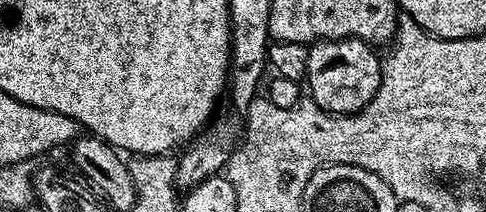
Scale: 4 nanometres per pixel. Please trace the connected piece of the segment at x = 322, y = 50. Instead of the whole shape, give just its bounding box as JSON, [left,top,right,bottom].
[304,39,383,115]

